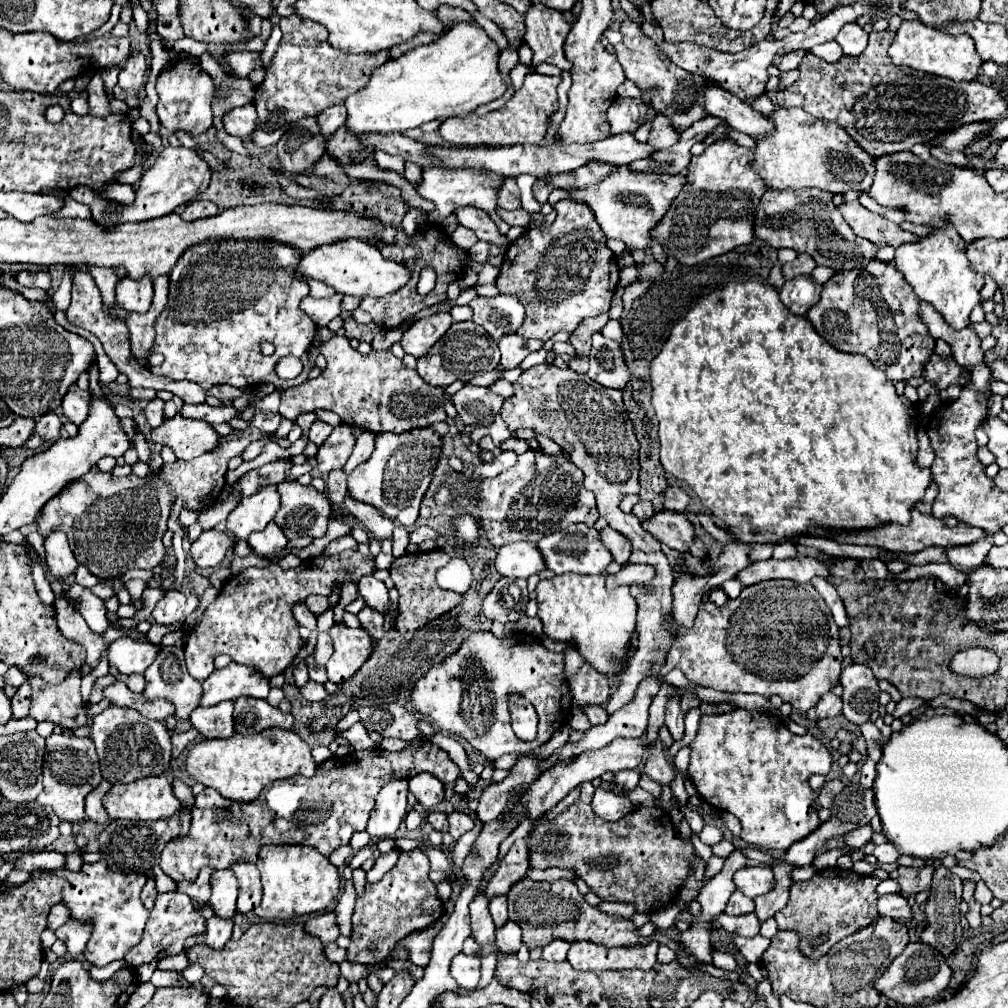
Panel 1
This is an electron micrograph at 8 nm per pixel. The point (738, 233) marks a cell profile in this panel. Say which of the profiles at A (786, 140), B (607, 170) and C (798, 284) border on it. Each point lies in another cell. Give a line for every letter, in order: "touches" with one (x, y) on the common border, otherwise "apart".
A: touches (757, 172)
B: touches (667, 208)
C: apart

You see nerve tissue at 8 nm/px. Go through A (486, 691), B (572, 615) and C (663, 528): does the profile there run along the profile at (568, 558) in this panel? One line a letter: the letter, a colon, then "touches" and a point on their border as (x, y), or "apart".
A: apart
B: touches (578, 573)
C: apart

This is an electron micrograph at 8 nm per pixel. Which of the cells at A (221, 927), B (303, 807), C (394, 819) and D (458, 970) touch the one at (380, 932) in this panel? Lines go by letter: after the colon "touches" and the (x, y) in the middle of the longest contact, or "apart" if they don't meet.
A: apart
B: apart
C: apart
D: apart

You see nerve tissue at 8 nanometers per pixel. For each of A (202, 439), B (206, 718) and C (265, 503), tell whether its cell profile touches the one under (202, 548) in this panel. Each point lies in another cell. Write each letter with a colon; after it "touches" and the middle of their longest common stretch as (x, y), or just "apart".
A: apart
B: apart
C: touches (228, 533)

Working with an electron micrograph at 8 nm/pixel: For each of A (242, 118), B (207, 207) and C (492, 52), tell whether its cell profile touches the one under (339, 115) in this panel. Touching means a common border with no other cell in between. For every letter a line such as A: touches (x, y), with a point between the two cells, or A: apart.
A: apart
B: apart
C: touches (346, 112)

